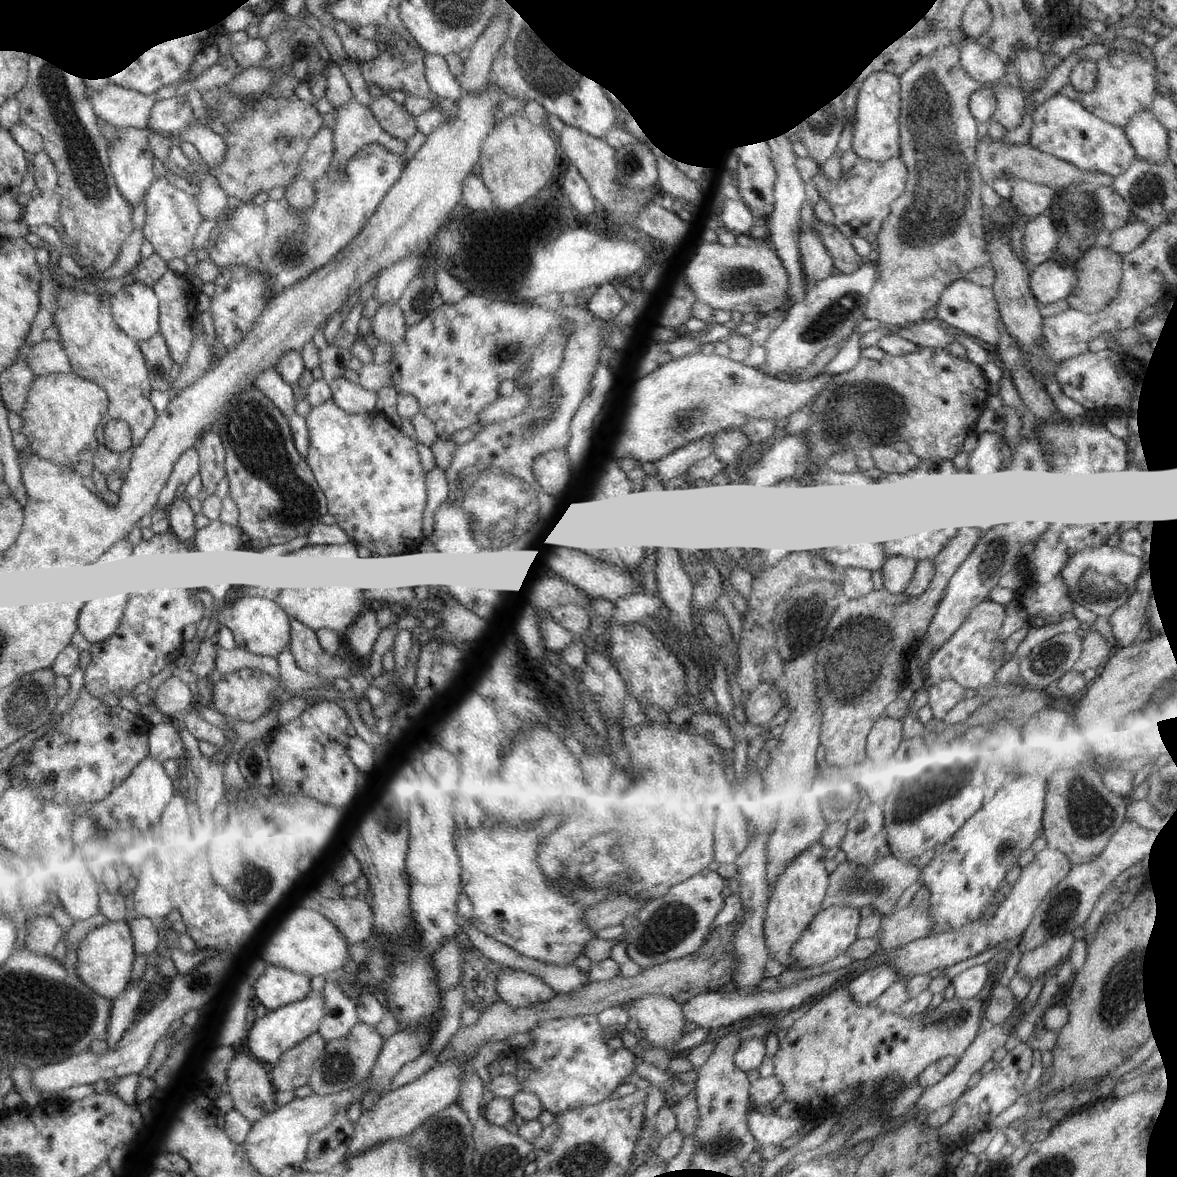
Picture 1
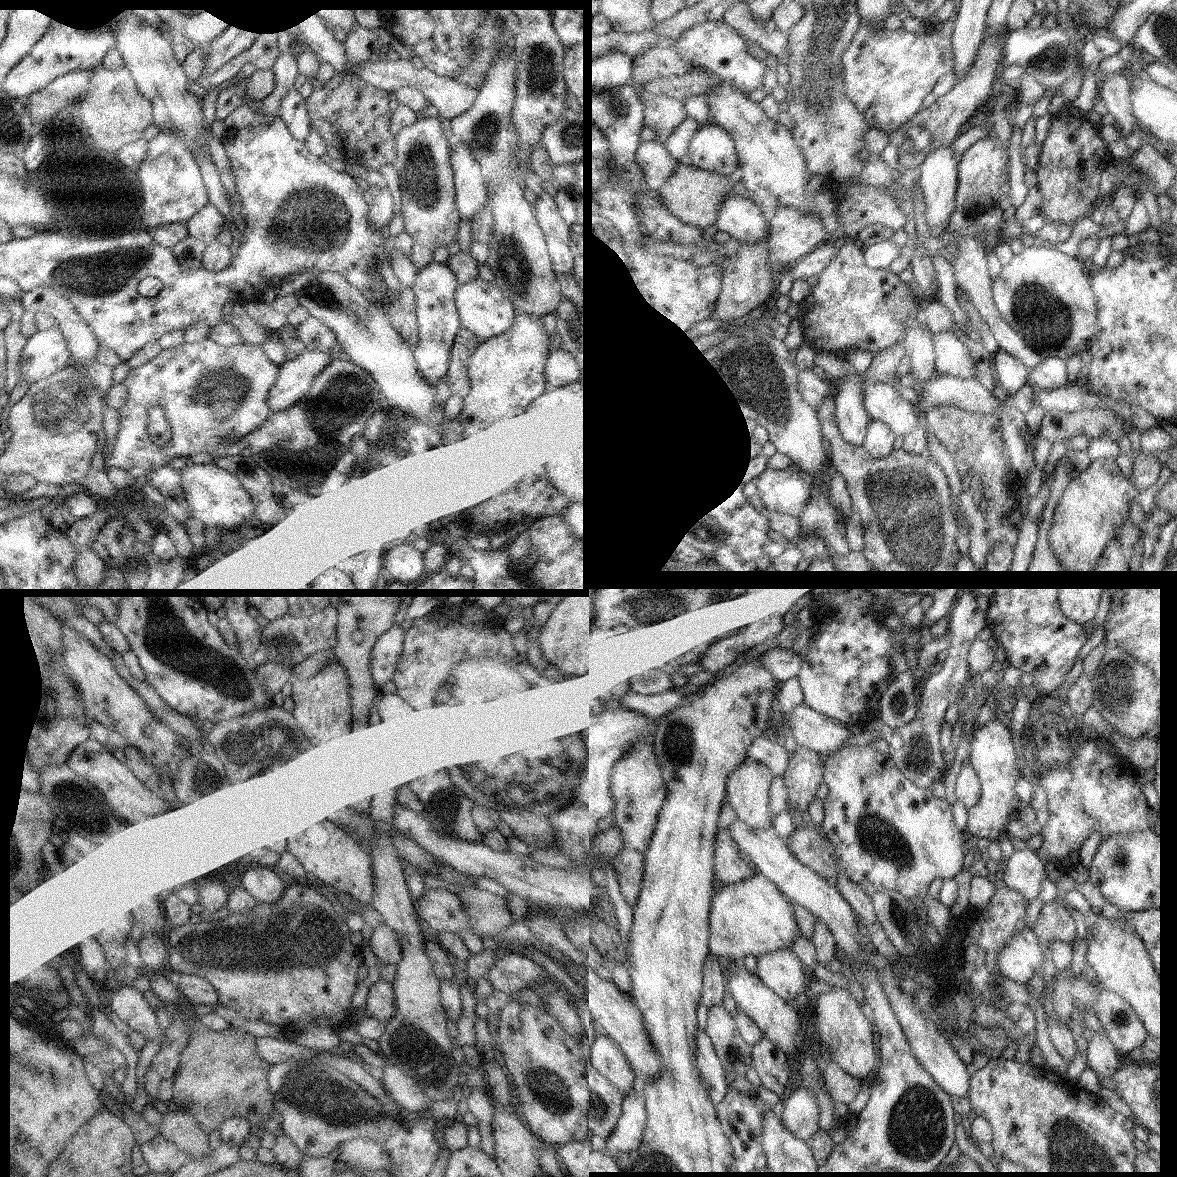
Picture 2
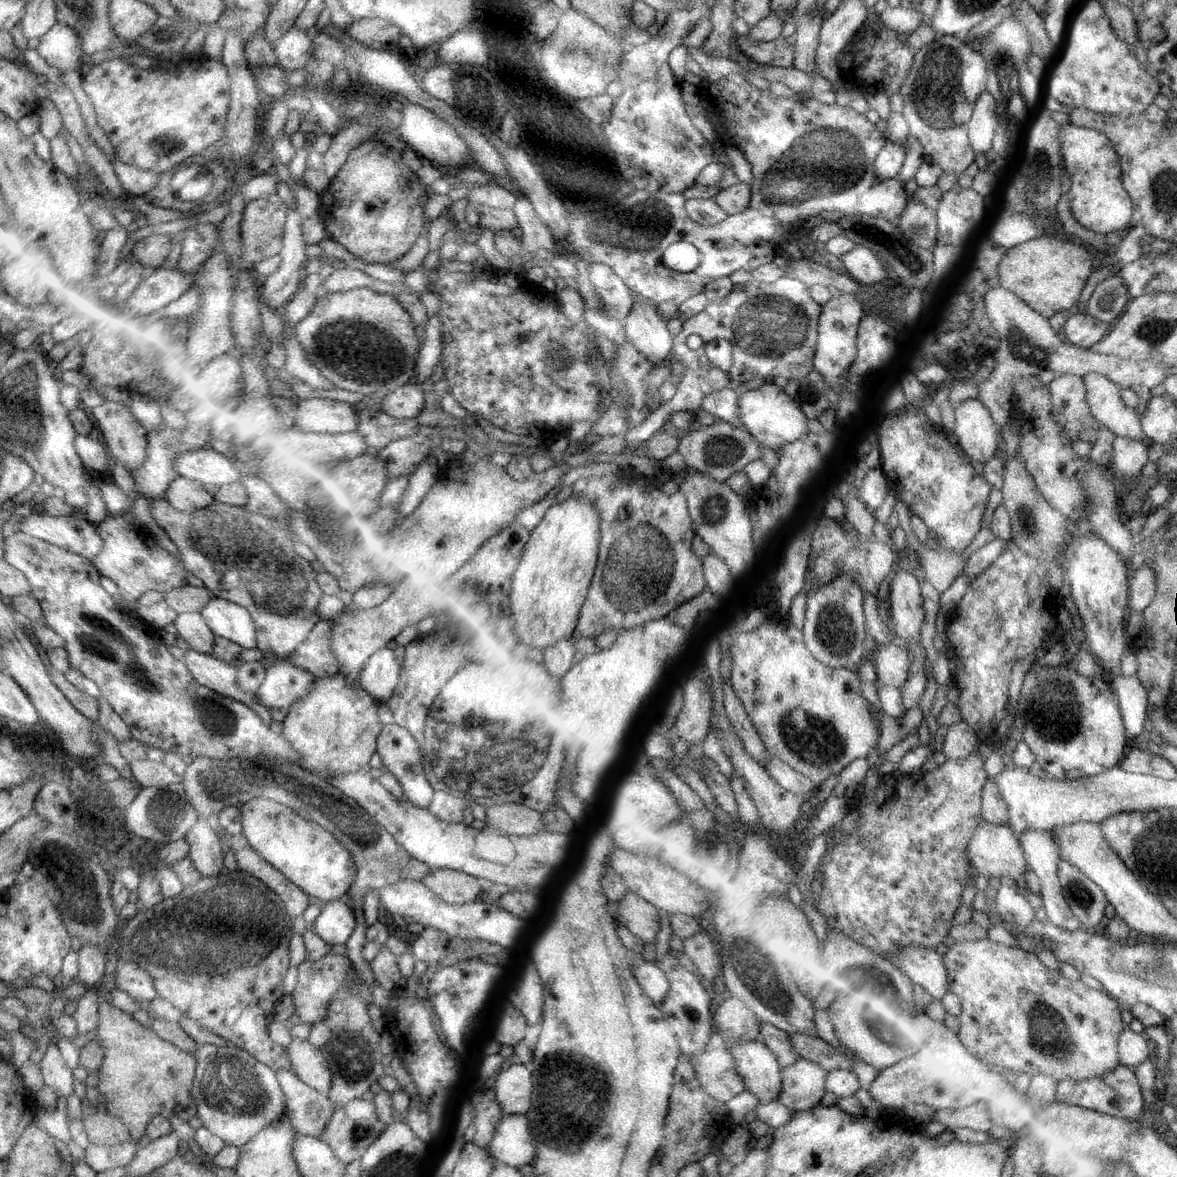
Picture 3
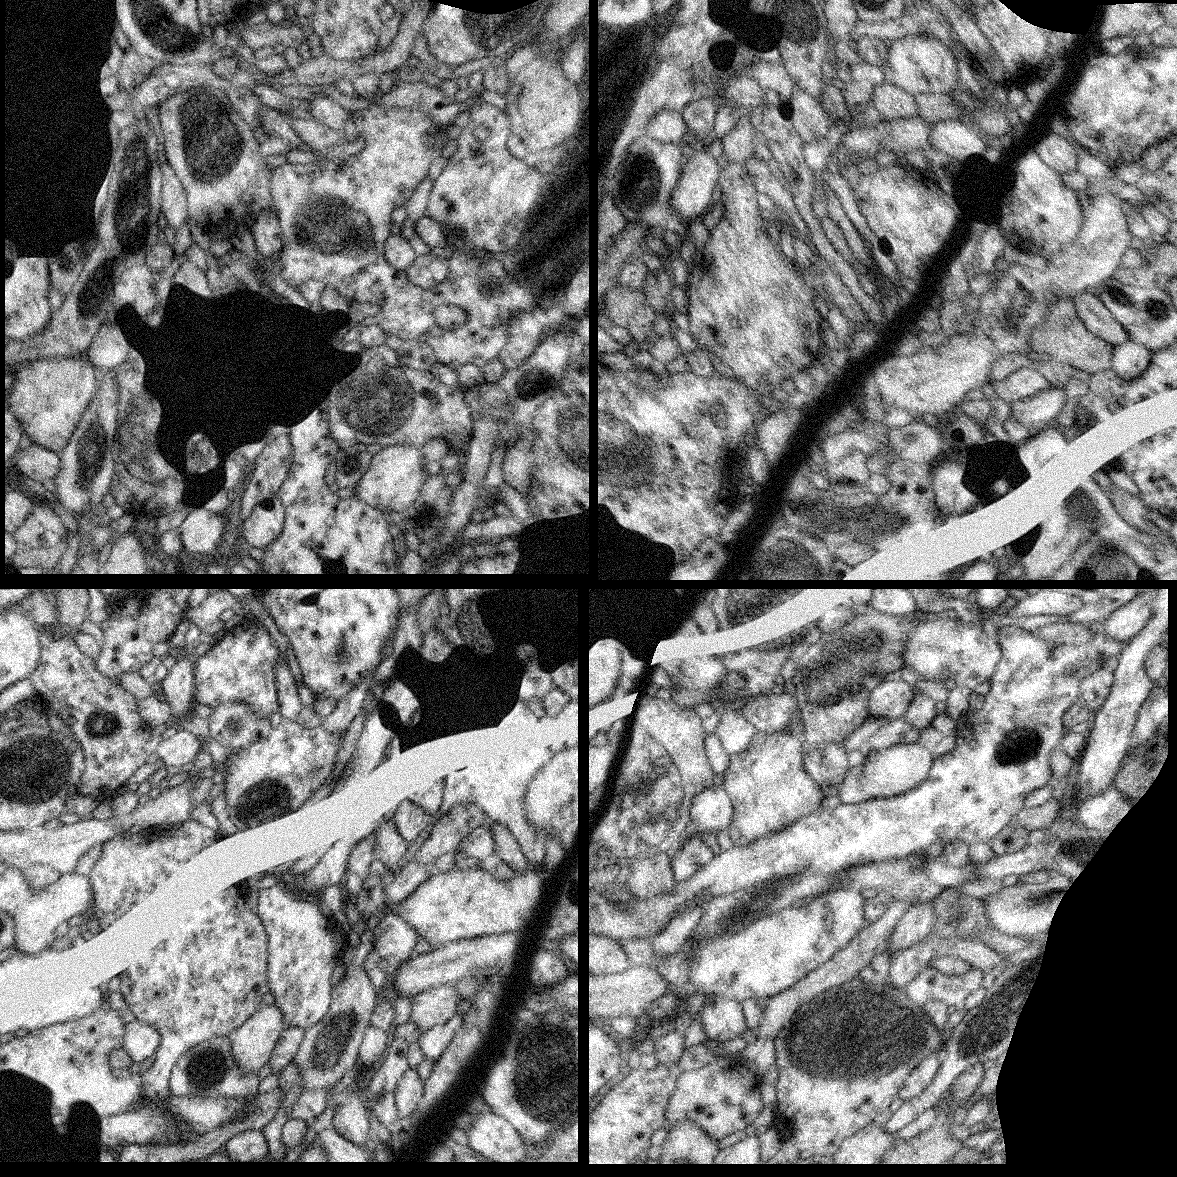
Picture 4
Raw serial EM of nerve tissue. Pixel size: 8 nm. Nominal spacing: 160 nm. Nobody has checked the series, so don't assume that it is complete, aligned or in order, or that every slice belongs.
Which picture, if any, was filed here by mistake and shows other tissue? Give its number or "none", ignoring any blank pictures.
none

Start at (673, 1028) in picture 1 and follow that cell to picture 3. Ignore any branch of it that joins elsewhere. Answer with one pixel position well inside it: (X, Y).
(454, 887)

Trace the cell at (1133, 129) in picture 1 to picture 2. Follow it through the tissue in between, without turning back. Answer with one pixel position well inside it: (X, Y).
(613, 70)

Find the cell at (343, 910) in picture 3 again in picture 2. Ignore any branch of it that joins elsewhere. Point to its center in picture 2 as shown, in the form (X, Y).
(385, 943)

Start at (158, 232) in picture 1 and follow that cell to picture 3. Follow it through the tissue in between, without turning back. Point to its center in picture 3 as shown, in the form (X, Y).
(945, 79)

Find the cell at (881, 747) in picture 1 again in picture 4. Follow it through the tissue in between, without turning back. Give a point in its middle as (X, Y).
(886, 702)

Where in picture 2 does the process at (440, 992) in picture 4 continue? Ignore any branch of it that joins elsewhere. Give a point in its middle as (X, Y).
(723, 1034)

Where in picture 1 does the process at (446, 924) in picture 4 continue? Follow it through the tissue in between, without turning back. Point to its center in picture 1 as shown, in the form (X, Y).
(302, 941)

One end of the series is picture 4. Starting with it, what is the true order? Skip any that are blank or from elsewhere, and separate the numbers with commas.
4, 3, 2, 1

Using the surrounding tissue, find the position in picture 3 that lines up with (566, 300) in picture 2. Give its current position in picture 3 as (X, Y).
(1038, 165)

